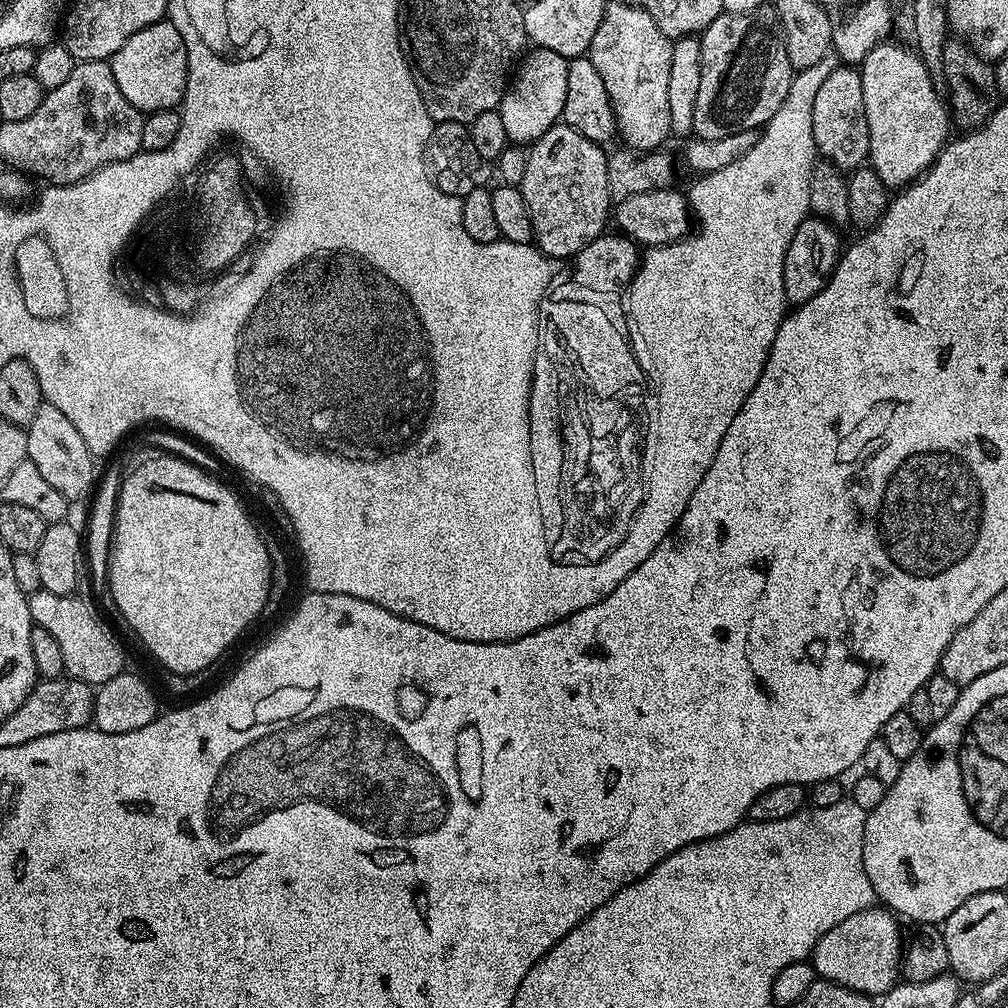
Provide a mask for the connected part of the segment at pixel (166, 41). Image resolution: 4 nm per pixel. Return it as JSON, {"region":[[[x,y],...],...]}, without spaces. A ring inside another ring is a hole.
{"region":[[[165,18],[146,26],[146,30],[138,30],[138,34],[133,34],[126,46],[122,46],[122,50],[112,55],[110,63],[114,70],[114,82],[118,82],[118,90],[126,94],[126,102],[133,104],[141,114],[167,108],[179,109],[183,105],[188,77],[188,51],[182,34],[178,34],[178,26],[174,26],[171,19]]]}

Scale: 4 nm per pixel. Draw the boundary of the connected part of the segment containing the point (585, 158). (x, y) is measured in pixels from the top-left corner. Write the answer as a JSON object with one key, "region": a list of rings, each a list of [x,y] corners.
{"region":[[[563,122],[546,130],[527,151],[524,177],[518,181],[518,187],[532,218],[535,247],[556,262],[567,256],[575,258],[594,238],[605,235],[604,223],[610,220],[606,182],[609,153]]]}

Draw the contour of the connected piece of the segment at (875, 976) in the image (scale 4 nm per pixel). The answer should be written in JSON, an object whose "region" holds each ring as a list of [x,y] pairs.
{"region":[[[873,906],[850,914],[846,922],[838,922],[826,934],[822,934],[812,952],[810,963],[817,977],[829,980],[860,992],[863,996],[883,997],[884,993],[896,987],[902,976],[901,921],[889,909]]]}

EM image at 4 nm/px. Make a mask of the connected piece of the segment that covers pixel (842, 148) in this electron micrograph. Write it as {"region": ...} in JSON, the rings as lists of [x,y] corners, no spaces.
{"region":[[[838,66],[830,70],[826,82],[814,94],[812,111],[816,151],[831,160],[841,172],[848,174],[868,160],[870,134],[866,126],[866,102],[862,98],[862,78],[856,66]]]}

